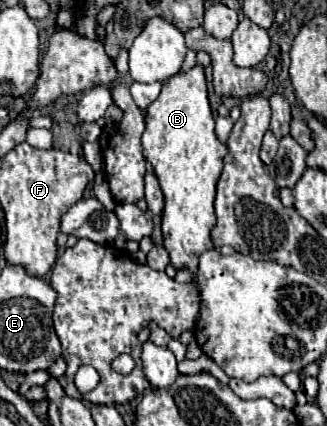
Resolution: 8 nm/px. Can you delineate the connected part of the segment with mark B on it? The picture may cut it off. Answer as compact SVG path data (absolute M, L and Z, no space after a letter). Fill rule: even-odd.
M194 65L186 73L166 79L158 99L144 109L144 121L144 157L154 167L154 175L160 181L166 201L162 213L164 247L176 269L190 269L194 273L198 257L214 247L210 241L210 229L216 223L214 195L224 165L222 159L228 153L228 147L220 143L214 133L204 67Z

